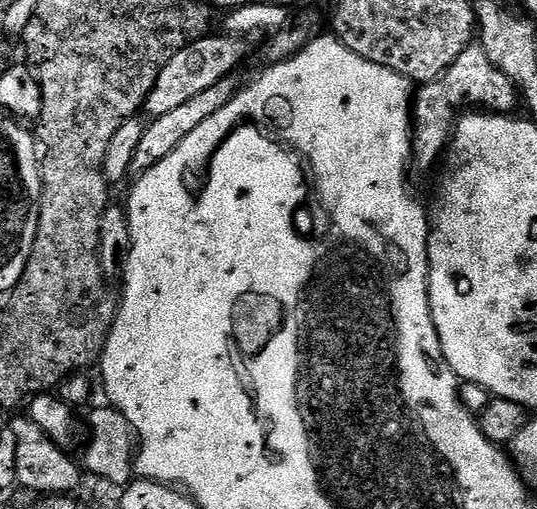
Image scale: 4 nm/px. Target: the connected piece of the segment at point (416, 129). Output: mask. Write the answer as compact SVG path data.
M480 44L467 46L463 55L447 67L442 77L426 81L416 90L411 101L411 128L413 130L413 152L411 161L414 166L429 169L437 160L442 160L452 138L455 122L466 111L488 111L493 115L509 115L519 105L519 94L505 75L487 59Z

